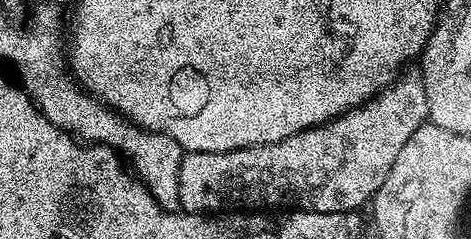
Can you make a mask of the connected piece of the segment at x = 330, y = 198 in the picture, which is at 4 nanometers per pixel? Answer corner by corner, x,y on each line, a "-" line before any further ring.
416,76
404,77
348,113
323,125
312,125
279,143
226,153
186,152
179,167
180,208
206,215
224,209
245,211
252,207
265,211
281,206
349,215
357,211
353,209
366,208
387,175
393,173
407,139
429,121
424,81

